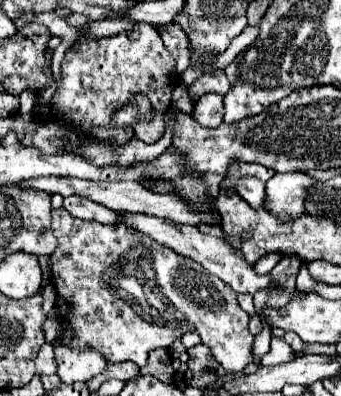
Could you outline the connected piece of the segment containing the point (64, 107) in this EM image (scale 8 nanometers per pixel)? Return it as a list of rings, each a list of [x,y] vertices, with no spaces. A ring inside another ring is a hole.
[[[141,23],[137,31],[129,35],[115,35],[109,39],[95,39],[93,43],[85,43],[77,51],[67,51],[63,65],[63,77],[59,81],[57,93],[51,99],[51,105],[57,115],[67,117],[69,121],[83,123],[83,127],[105,127],[109,125],[113,109],[125,105],[133,93],[145,93],[157,111],[155,119],[141,119],[135,123],[135,137],[143,143],[157,143],[163,137],[163,111],[171,105],[171,93],[177,85],[175,59],[165,49],[159,33],[151,29],[147,23]]]

